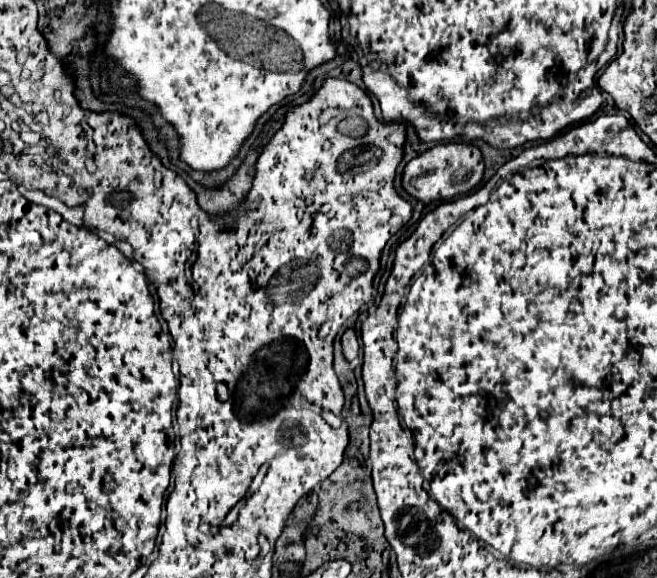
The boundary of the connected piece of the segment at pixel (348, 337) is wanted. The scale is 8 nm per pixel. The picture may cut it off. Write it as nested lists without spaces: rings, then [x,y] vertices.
[[[348,328],[342,336],[342,352],[346,356],[346,360],[354,360],[358,356],[358,338],[356,338],[356,330],[354,328]]]

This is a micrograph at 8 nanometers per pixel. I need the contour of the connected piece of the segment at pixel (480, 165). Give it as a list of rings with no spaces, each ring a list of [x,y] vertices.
[[[448,142],[438,144],[432,150],[420,154],[418,158],[410,160],[408,166],[404,168],[402,186],[406,188],[406,192],[428,204],[472,192],[482,182],[482,176],[484,176],[484,160],[480,148],[466,142]]]

